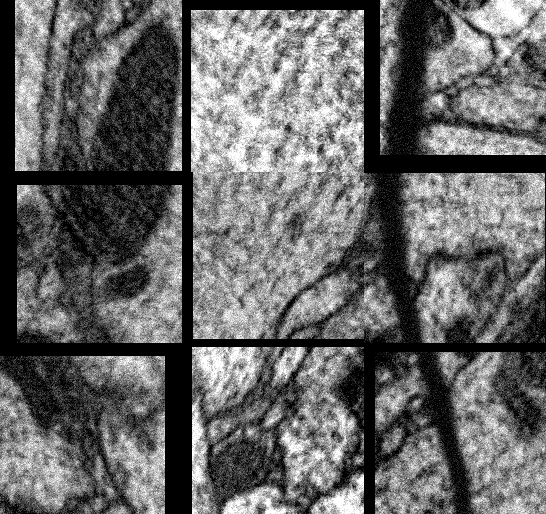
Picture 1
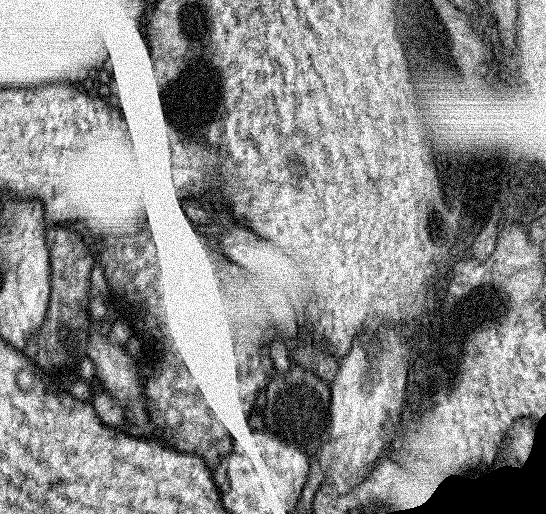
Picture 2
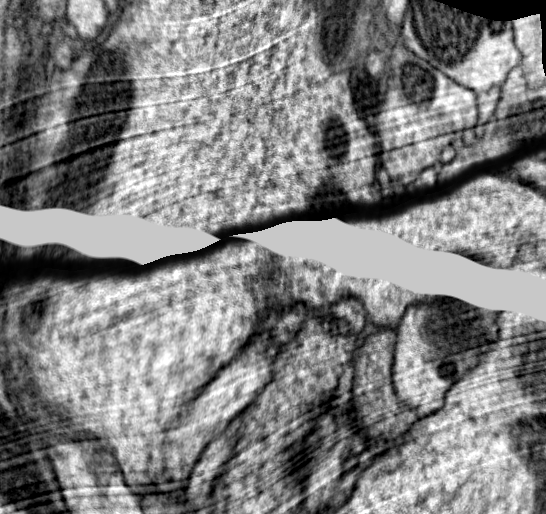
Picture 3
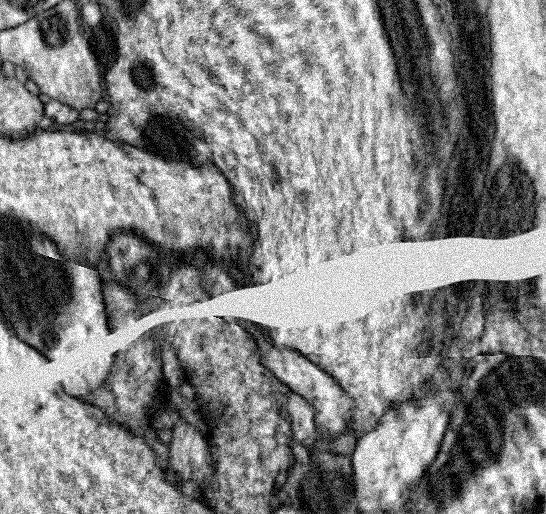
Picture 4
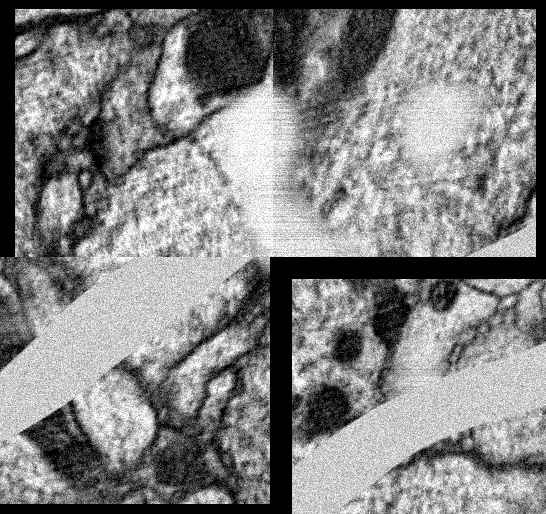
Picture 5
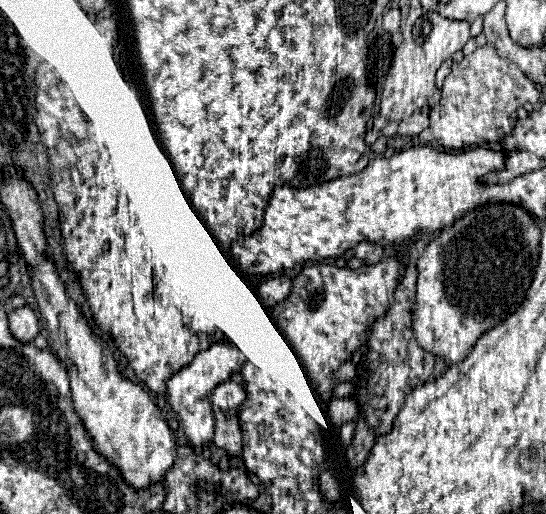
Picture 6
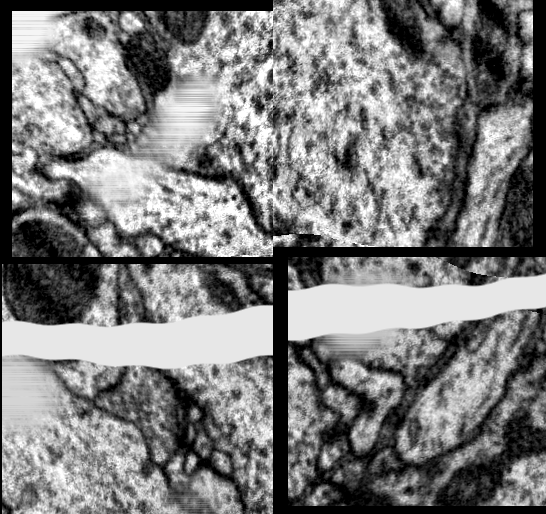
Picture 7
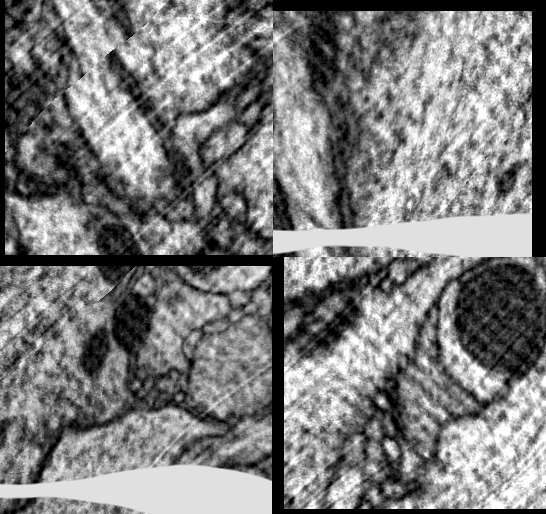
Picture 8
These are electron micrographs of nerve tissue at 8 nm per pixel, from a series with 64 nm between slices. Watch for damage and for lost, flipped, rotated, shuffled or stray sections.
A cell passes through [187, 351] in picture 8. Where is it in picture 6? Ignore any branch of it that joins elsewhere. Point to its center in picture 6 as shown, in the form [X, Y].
[444, 68]

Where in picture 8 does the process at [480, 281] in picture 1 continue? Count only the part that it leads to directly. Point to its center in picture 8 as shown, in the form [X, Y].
[491, 322]

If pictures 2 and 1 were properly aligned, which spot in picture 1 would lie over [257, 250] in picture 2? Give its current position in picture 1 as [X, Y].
[315, 299]

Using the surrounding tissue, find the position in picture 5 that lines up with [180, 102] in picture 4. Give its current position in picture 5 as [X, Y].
[310, 372]

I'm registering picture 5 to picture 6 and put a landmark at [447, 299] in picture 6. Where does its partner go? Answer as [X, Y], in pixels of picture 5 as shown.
[188, 77]

